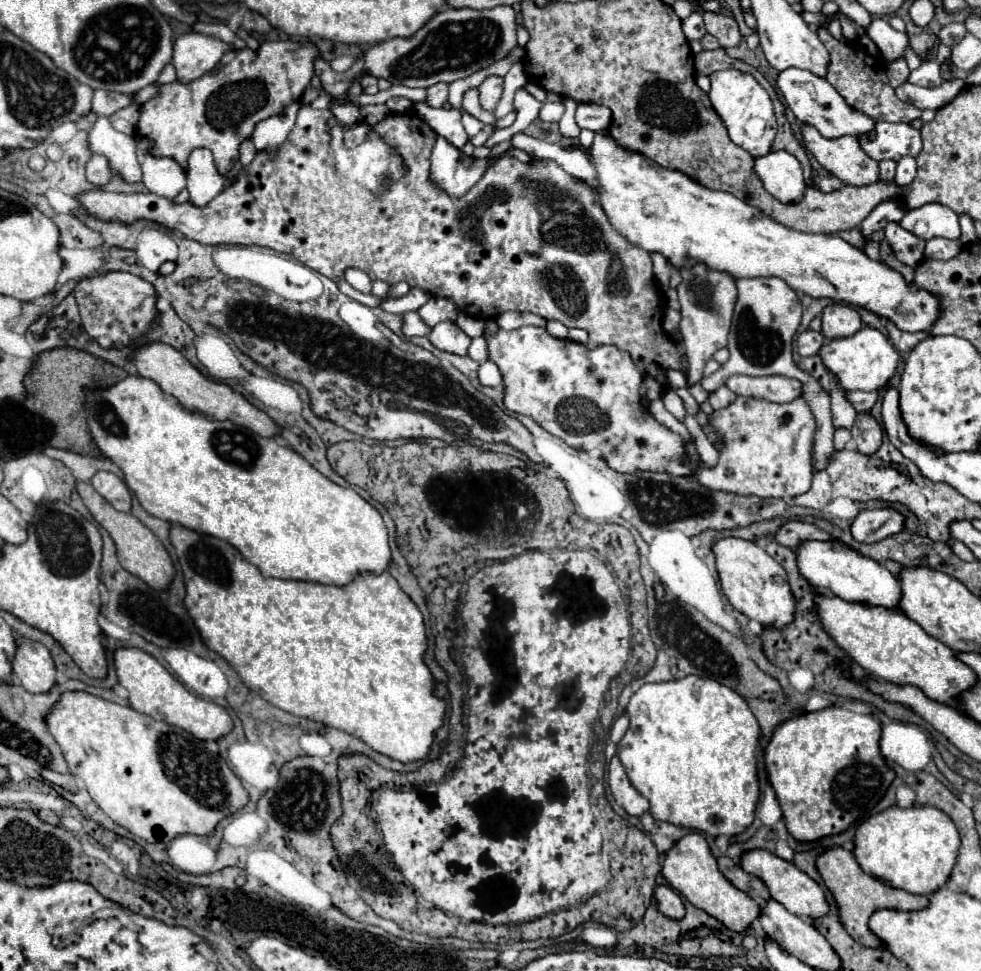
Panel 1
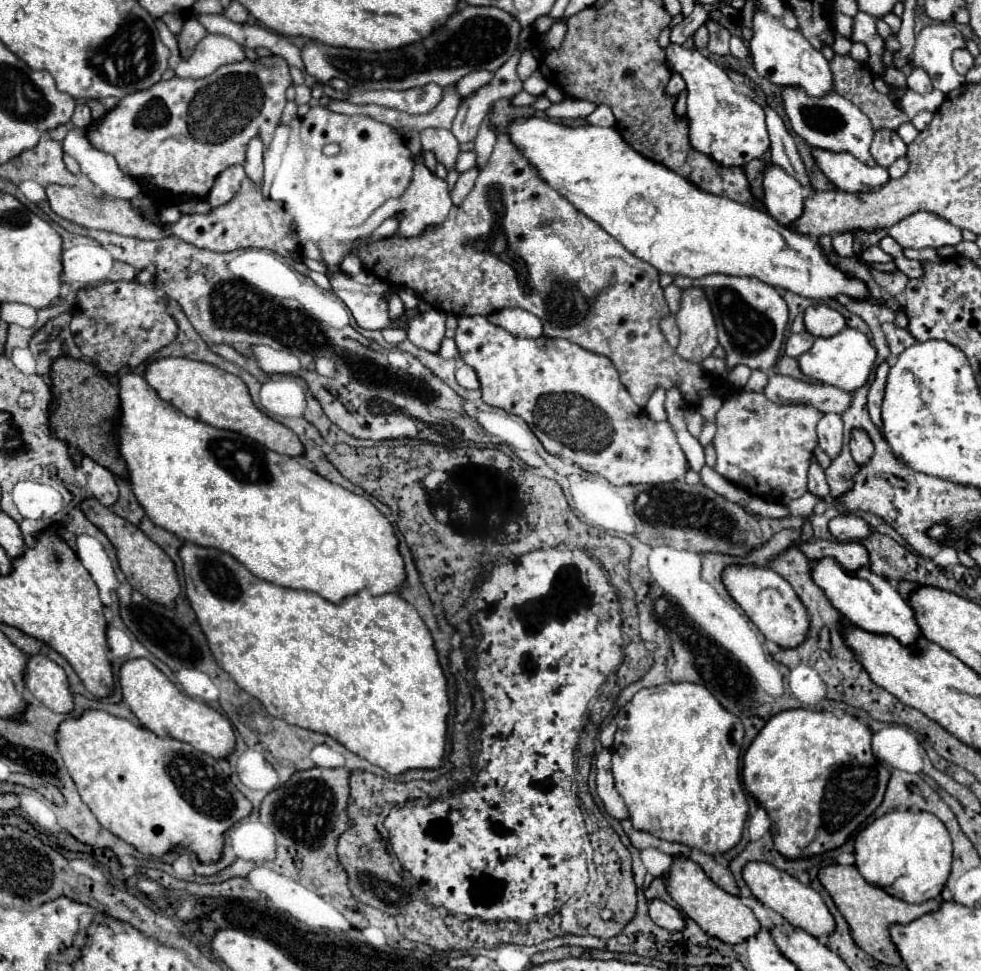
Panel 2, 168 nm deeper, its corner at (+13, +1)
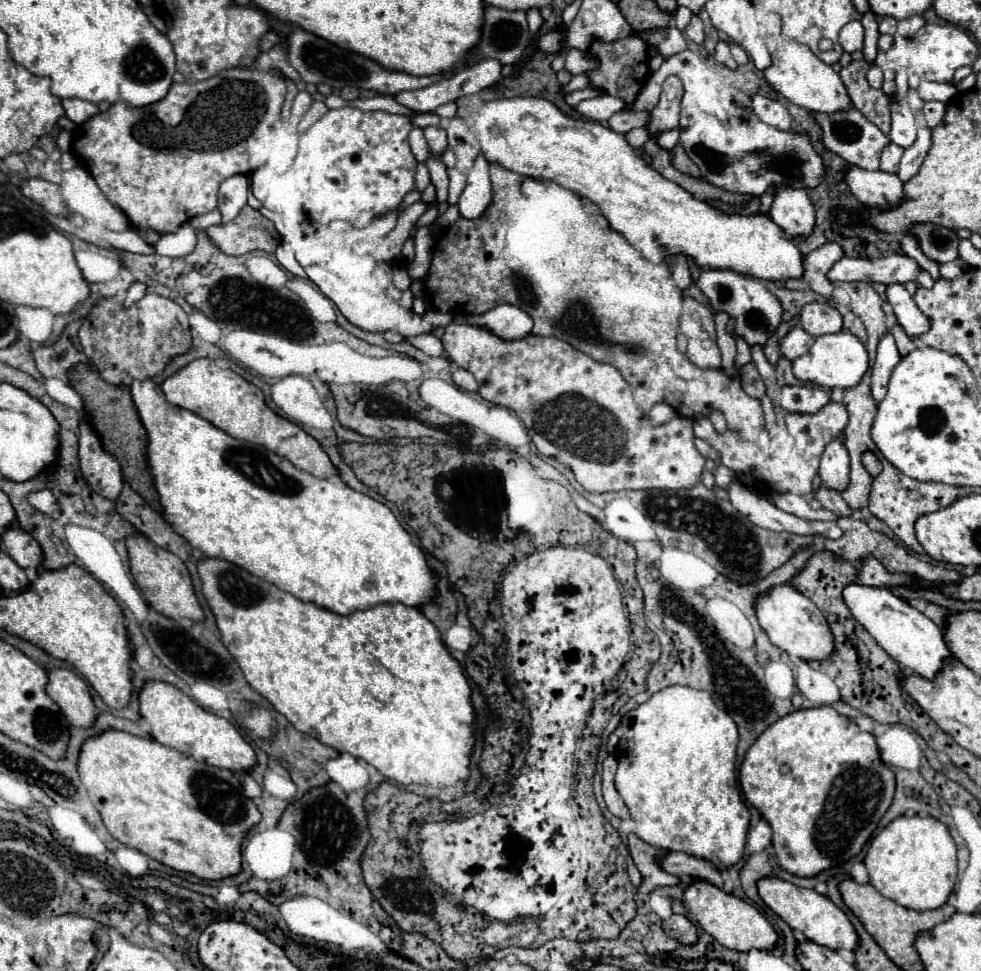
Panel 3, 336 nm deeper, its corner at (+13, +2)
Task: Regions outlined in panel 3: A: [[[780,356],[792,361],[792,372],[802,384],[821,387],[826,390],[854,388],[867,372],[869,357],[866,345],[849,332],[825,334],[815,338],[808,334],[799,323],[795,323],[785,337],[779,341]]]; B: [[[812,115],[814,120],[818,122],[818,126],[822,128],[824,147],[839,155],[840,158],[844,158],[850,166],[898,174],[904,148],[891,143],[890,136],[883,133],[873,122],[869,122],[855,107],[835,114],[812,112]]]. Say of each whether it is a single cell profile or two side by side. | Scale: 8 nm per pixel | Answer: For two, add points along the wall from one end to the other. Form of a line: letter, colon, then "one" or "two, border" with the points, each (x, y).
A: two, border (815, 338), (810, 348), (792, 361)
B: two, border (890, 143), (880, 153), (880, 169)

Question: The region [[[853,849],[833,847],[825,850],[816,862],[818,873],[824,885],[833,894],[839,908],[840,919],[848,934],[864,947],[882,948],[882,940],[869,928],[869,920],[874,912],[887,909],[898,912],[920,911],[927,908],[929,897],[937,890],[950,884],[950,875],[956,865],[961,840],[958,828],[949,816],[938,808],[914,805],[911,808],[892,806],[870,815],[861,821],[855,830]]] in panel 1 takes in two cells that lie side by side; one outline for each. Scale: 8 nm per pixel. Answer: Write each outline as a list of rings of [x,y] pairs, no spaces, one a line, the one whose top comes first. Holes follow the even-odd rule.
[[[917,804],[911,808],[894,805],[879,814],[870,815],[857,825],[855,831],[852,851],[860,868],[869,876],[883,880],[891,888],[898,888],[917,896],[931,897],[937,890],[949,886],[961,840],[958,828],[942,810]]]
[[[833,847],[825,850],[816,862],[818,873],[823,879],[824,885],[833,894],[839,908],[840,919],[848,934],[855,942],[864,947],[877,949],[882,948],[882,940],[869,928],[869,920],[874,912],[887,909],[898,912],[920,911],[927,908],[929,897],[910,894],[898,888],[891,888],[883,880],[869,876],[856,861],[852,850],[844,847]]]

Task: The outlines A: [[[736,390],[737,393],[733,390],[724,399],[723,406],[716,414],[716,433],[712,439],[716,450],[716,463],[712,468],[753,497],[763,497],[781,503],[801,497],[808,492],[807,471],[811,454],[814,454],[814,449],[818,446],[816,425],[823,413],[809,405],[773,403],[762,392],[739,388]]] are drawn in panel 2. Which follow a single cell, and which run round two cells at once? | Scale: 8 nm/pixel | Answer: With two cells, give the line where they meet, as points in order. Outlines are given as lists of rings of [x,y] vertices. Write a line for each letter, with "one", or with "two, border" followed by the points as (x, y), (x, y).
A: one

